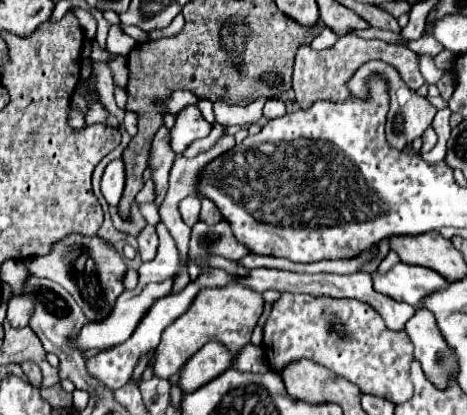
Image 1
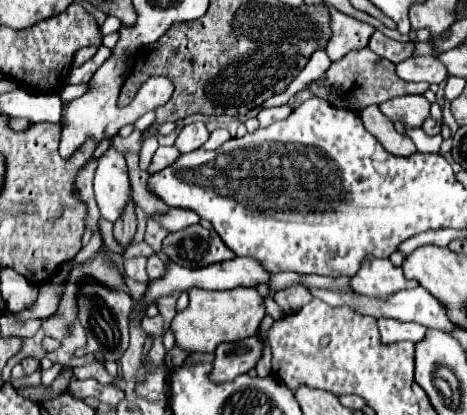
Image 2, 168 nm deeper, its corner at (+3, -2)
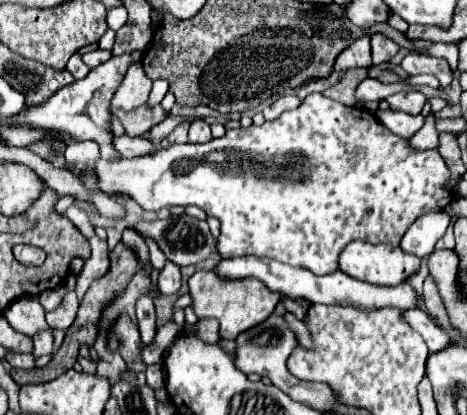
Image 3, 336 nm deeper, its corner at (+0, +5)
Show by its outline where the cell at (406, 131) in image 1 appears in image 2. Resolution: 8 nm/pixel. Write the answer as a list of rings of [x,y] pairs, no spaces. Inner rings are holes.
[[[398,96],[380,104],[384,116],[400,122],[404,128],[420,128],[430,116],[430,102],[424,96]]]

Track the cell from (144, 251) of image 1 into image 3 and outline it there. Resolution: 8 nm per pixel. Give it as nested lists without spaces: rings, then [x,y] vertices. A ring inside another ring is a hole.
[[[171,261],[165,263],[165,267],[159,273],[157,287],[161,289],[161,293],[175,293],[175,291],[179,291],[179,287],[181,287],[181,273],[179,273],[179,267],[175,263],[171,263]]]

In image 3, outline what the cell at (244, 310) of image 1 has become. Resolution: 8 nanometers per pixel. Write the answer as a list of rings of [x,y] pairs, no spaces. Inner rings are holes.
[[[197,271],[189,279],[189,295],[193,299],[193,311],[197,319],[217,319],[221,329],[219,337],[221,339],[235,339],[239,333],[259,325],[265,321],[275,305],[279,303],[281,295],[267,289],[259,279],[219,279],[213,271]]]

